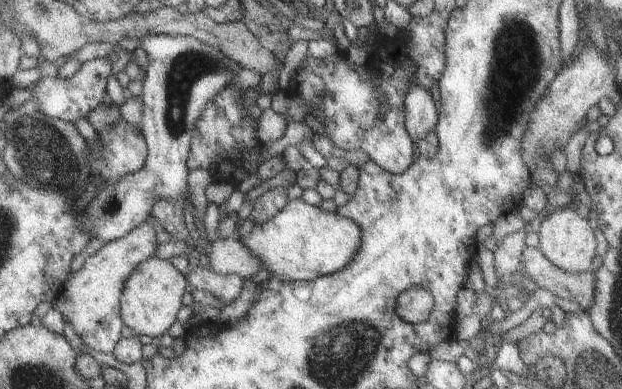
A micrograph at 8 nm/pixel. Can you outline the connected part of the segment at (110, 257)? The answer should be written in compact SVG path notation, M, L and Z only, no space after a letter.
M149 215L127 235L107 242L99 251L86 257L81 269L67 275L61 297L53 299L51 304L53 309L63 315L63 321L79 335L83 347L89 347L99 353L111 353L122 338L121 329L125 326L120 309L122 287L131 275L131 271L141 261L154 256L153 253L157 251L158 246L155 239L159 230L159 224L154 223Z

